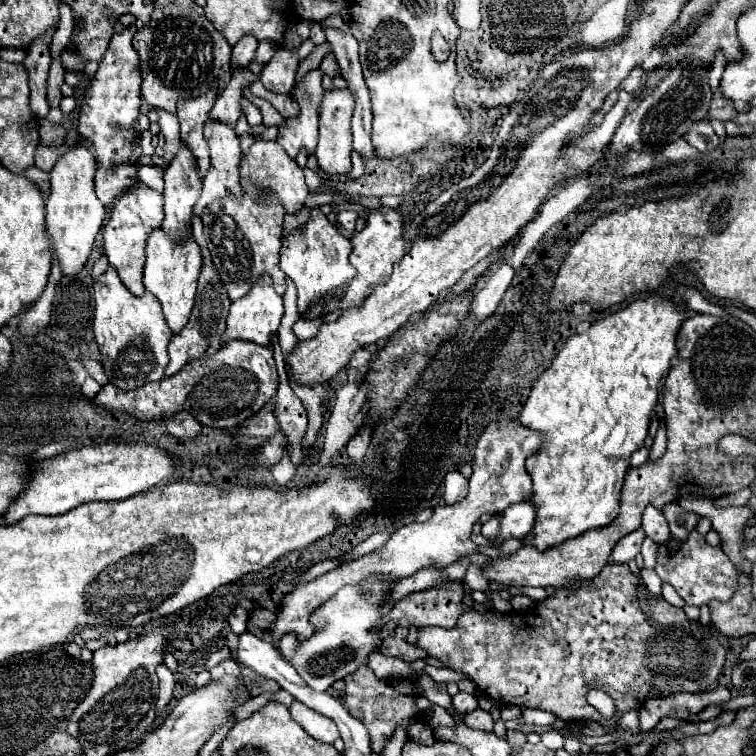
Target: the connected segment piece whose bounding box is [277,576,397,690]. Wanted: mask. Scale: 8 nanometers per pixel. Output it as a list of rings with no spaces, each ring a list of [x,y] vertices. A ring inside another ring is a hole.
[[[371,576],[363,580],[359,586],[345,586],[341,588],[331,600],[327,600],[317,612],[311,616],[311,624],[315,628],[311,638],[299,640],[295,634],[285,634],[277,648],[287,662],[299,672],[299,676],[313,688],[313,690],[329,690],[331,684],[347,674],[353,674],[359,666],[365,666],[373,652],[381,648],[381,628],[383,612],[381,606],[387,602],[389,594],[395,590],[395,584],[387,576]]]

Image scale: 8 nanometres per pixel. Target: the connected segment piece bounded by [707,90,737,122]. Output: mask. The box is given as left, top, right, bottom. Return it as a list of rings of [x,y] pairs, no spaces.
[[[717,90],[717,92],[713,94],[713,102],[711,102],[711,108],[709,108],[707,116],[709,116],[709,118],[715,118],[715,120],[719,120],[719,122],[727,122],[727,120],[731,120],[731,118],[737,116],[737,114],[733,112],[733,108],[729,108],[729,102],[727,102],[727,100],[721,100],[721,92]]]

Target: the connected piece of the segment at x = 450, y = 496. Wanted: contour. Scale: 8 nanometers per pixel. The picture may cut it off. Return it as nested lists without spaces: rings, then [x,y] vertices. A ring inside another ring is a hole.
[[[459,470],[445,474],[444,487],[444,500],[447,504],[461,502],[467,496],[467,478]]]

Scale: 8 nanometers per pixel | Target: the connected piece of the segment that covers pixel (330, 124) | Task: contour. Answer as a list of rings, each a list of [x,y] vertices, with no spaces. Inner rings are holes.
[[[331,90],[325,92],[321,102],[319,116],[319,144],[317,144],[317,162],[327,174],[349,174],[351,172],[351,114],[353,114],[353,94],[349,90]]]

